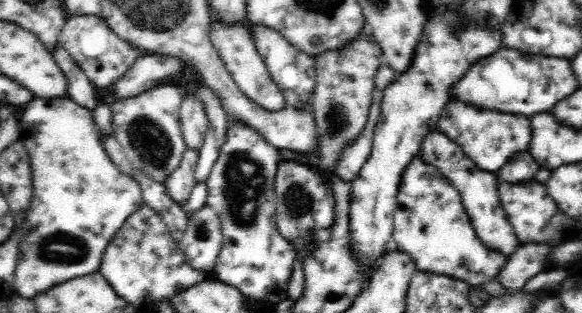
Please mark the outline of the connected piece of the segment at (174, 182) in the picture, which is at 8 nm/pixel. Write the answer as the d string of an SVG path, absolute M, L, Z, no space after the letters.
M186 149L182 154L181 164L163 182L169 197L180 207L185 206L195 186L197 161L197 151Z

